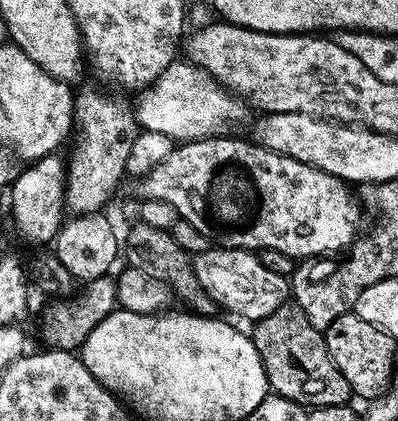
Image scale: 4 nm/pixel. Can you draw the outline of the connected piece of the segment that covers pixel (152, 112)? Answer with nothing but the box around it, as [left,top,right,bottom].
[134,60,246,143]

